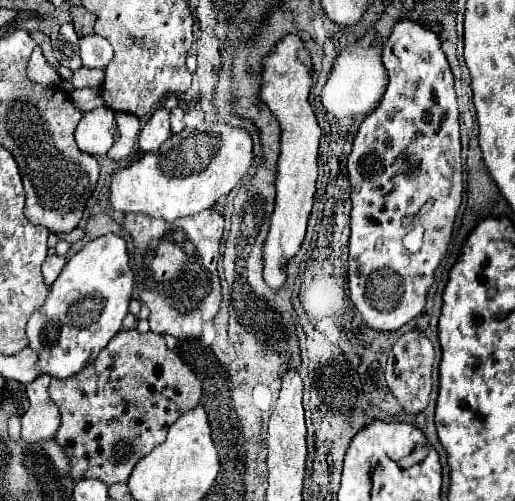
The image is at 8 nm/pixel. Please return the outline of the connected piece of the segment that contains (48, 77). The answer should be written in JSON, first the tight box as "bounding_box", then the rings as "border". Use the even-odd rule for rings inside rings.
{"bounding_box":[28,51,60,85],"border":[[[34,51],[32,53],[32,61],[30,61],[28,73],[30,73],[30,79],[32,81],[40,81],[40,85],[58,85],[58,81],[60,81],[60,75],[44,59],[42,51]]]}

